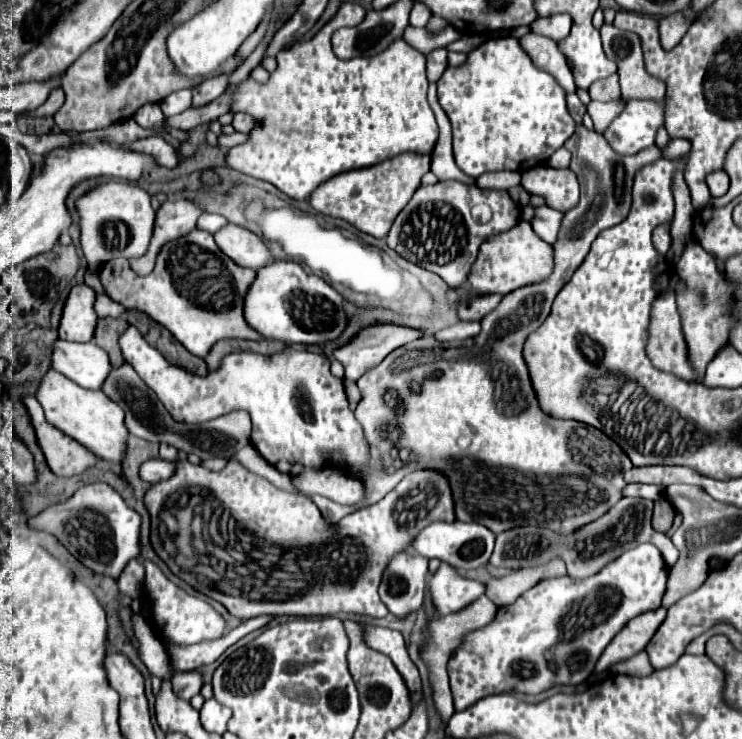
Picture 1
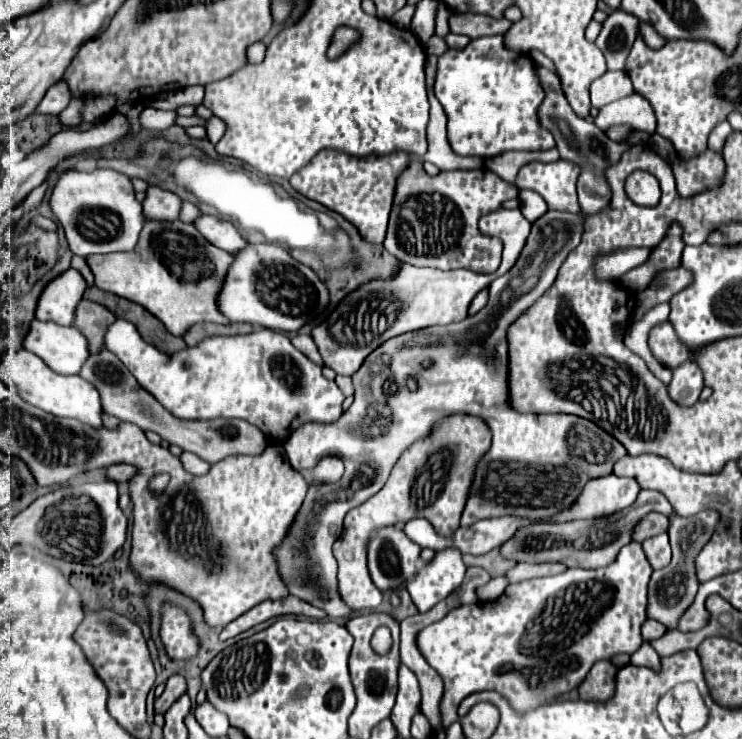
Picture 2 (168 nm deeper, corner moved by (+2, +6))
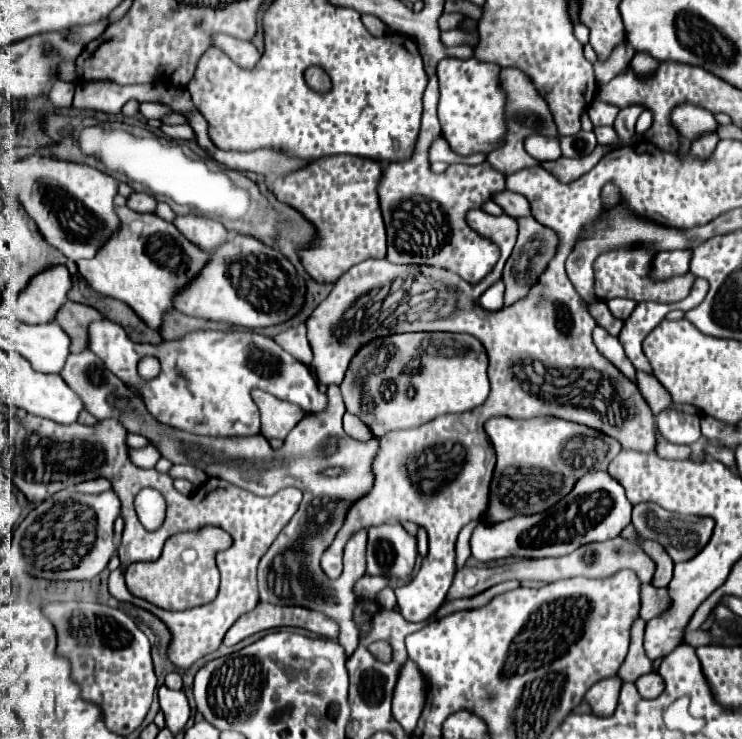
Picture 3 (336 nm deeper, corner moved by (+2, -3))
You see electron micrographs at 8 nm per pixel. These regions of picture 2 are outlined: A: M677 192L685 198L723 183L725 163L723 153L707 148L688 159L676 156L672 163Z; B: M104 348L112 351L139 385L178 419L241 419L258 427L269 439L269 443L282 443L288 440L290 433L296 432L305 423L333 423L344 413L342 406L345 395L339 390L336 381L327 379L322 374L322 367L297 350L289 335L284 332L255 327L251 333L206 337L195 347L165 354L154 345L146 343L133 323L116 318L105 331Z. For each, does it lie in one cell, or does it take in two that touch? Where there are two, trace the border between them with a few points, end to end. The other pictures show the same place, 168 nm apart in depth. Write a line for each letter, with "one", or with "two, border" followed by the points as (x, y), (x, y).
A: one
B: one

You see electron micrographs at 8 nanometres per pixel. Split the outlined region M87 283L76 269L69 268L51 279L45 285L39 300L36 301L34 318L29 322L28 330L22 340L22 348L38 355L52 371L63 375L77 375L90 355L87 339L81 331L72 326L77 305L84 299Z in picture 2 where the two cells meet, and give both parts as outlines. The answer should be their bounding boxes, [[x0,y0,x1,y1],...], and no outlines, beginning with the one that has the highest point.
[[34,268,87,326],[22,318,90,375]]

